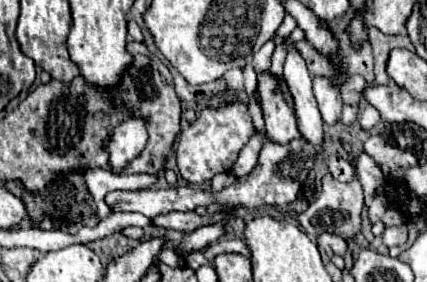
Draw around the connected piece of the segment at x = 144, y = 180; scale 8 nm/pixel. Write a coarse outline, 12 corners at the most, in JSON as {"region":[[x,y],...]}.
{"region":[[94,167],[84,171],[98,219],[110,215],[110,191],[136,191],[156,183],[152,175],[114,175]]}

